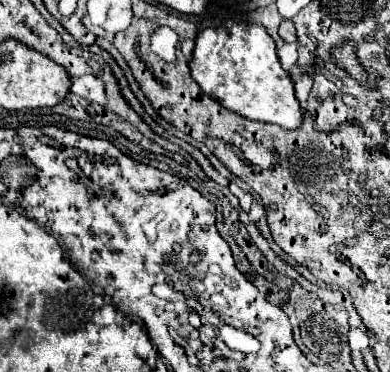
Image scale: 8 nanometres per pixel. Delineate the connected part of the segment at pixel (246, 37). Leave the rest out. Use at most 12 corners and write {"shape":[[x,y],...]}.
{"shape":[[226,19],[188,61],[226,109],[296,129],[302,109],[274,39]]}

